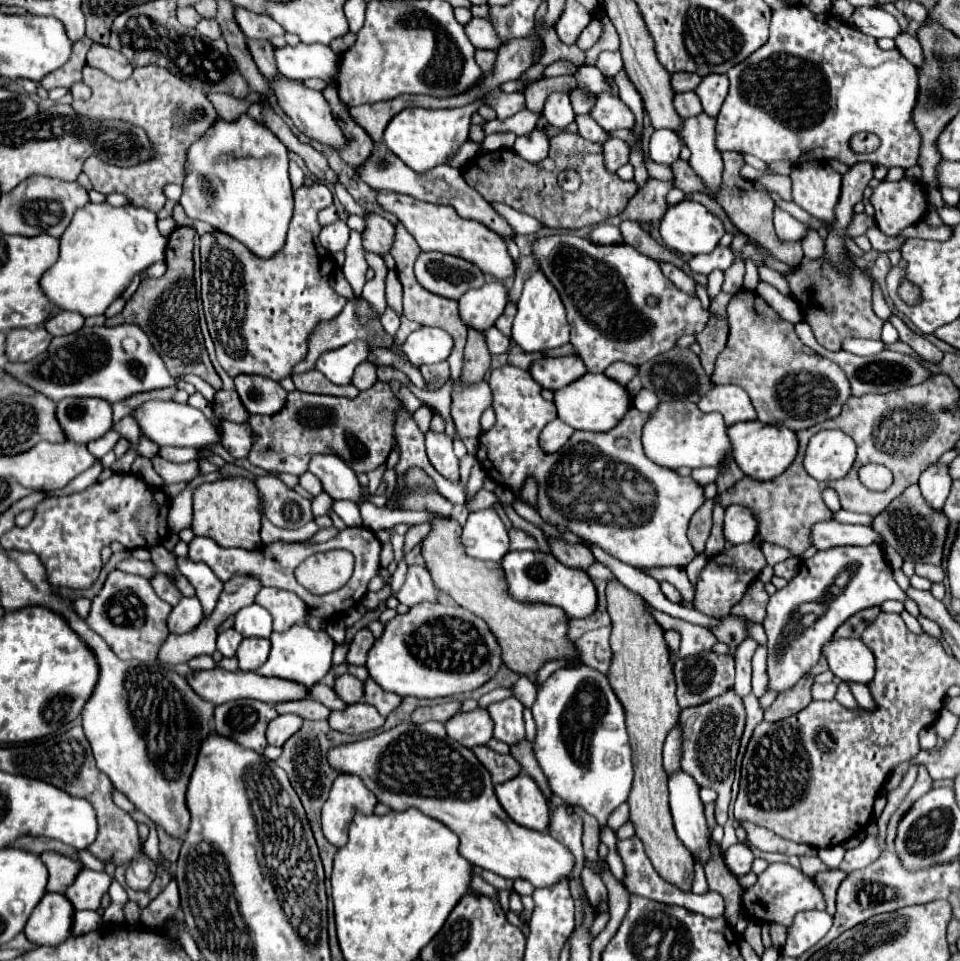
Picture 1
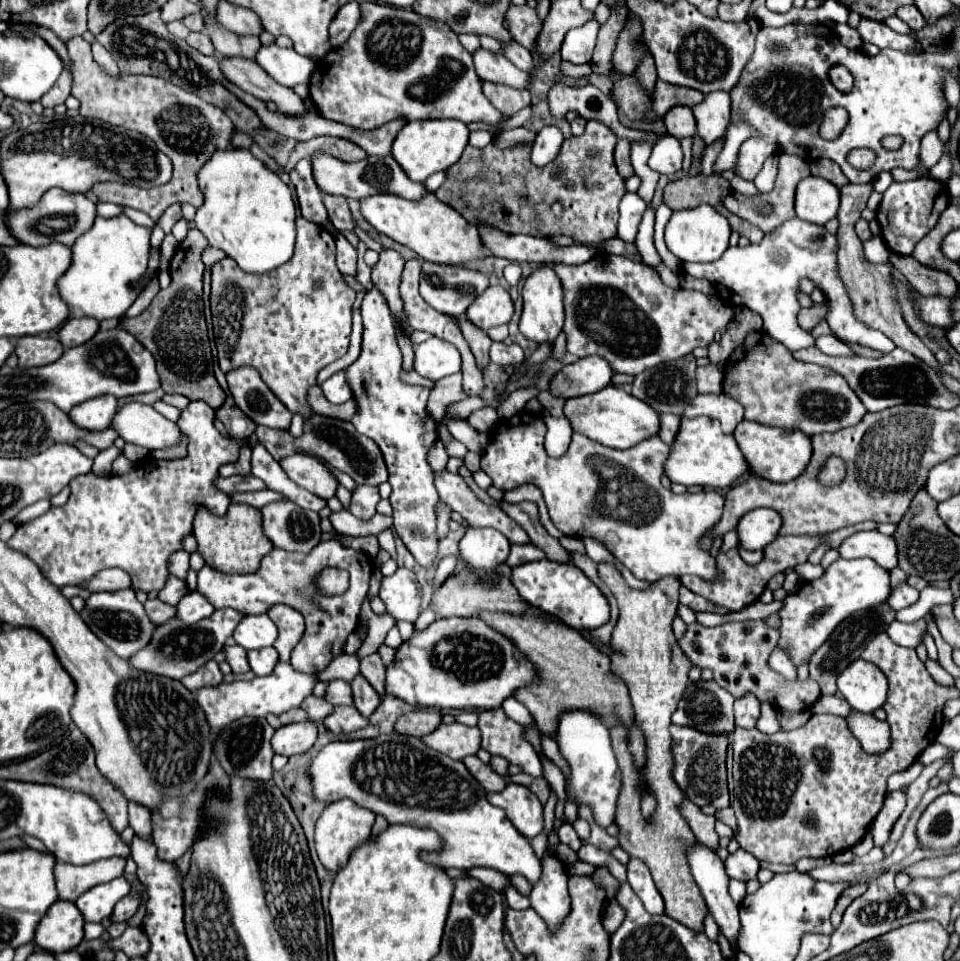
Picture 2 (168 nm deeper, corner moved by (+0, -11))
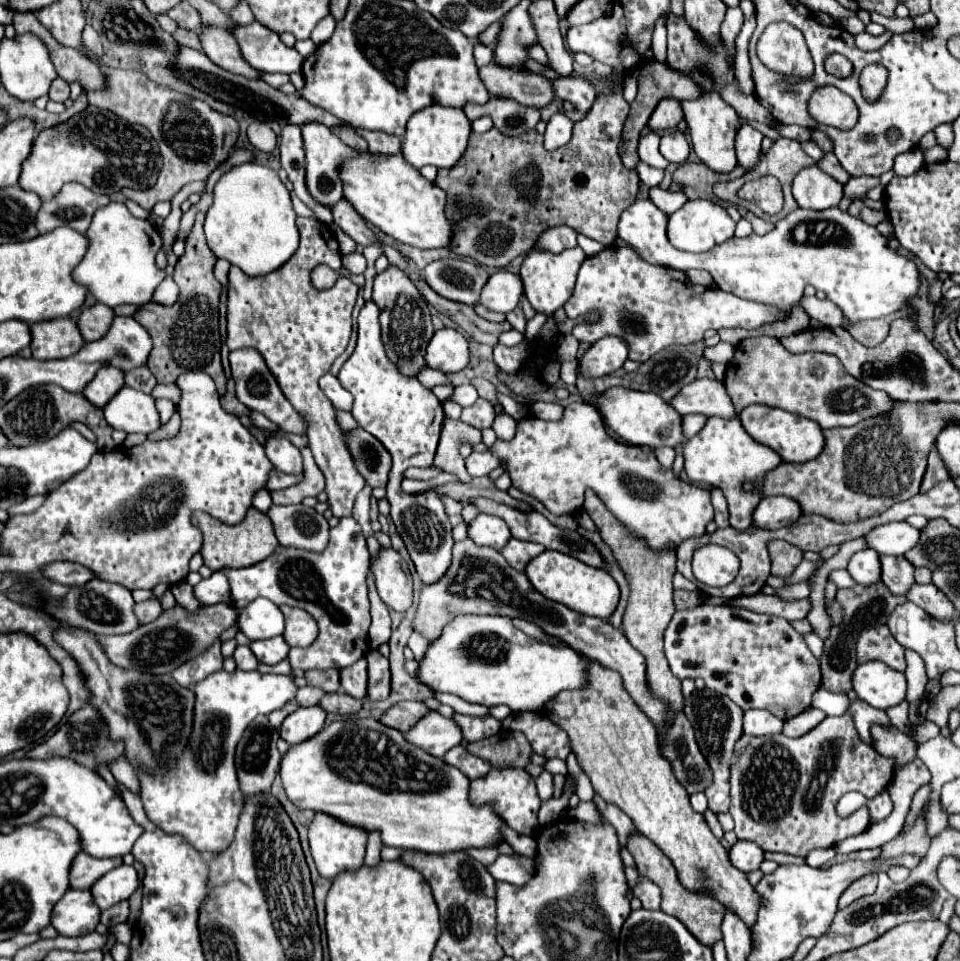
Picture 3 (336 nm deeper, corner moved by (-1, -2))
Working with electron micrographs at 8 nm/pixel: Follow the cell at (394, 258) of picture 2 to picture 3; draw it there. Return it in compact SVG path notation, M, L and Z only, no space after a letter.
M389 266L385 272L377 274L373 286L373 302L379 306L379 324L381 324L381 338L387 352L387 358L403 372L403 376L417 376L425 364L425 348L433 336L431 312L429 304L423 300L419 290L399 272L399 268Z

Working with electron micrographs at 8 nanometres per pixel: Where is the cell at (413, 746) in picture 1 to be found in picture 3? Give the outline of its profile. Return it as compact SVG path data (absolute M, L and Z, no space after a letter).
M373 718L335 720L305 742L291 746L281 756L279 776L293 806L299 810L323 812L365 832L379 832L383 846L419 852L453 852L495 846L499 840L503 840L499 832L503 820L495 816L491 808L475 808L469 802L467 776L463 776L457 768L441 764L441 758L427 756L427 752L411 748L401 732L383 726Z

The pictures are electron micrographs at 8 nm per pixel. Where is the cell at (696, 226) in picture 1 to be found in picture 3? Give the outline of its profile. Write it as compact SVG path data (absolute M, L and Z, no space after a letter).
M689 200L681 210L669 216L667 226L669 242L685 252L707 252L717 244L723 244L725 240L735 236L735 222L731 216L721 208L719 204L713 204L711 200Z

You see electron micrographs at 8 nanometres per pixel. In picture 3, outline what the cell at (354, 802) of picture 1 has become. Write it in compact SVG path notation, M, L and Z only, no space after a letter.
M321 812L315 814L309 826L309 848L313 862L317 866L317 872L329 880L333 880L341 872L361 868L365 858L365 844L367 832L359 832L359 828L347 828L345 824L339 824L339 820L331 820L331 816L323 816Z

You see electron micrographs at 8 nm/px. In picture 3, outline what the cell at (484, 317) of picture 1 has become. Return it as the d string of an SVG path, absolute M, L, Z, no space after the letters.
M497 270L491 274L487 286L481 292L481 304L495 312L511 312L523 296L523 282L509 270Z

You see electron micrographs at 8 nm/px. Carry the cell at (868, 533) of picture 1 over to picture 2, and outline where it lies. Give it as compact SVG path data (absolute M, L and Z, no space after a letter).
M860 531L846 537L838 547L840 557L844 559L860 559L870 557L884 569L894 569L896 559L896 543L892 537L882 535L878 531Z

